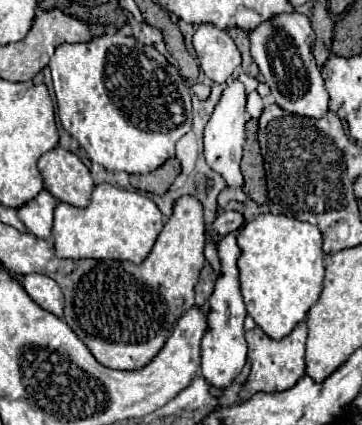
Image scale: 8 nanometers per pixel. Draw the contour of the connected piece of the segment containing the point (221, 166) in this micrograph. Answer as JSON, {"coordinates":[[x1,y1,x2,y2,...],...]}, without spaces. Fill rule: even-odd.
{"coordinates":[[232,78,224,92,220,94,220,100,212,112,212,118,208,120,204,128,204,156,206,162,214,172,218,172,228,186,242,186,244,178,240,172,240,158,244,148,244,124,246,124,246,90,244,84,238,78]]}

